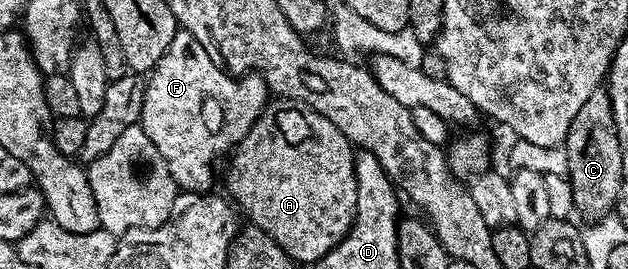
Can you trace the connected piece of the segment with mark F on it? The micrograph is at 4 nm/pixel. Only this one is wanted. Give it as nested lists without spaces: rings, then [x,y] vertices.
[[[178,29],[171,44],[167,44],[167,52],[163,52],[159,64],[148,75],[139,124],[143,132],[151,136],[151,144],[159,148],[159,156],[167,160],[171,176],[178,187],[185,192],[205,192],[212,187],[209,185],[213,182],[213,165],[217,158],[223,157],[225,153],[228,155],[245,139],[247,132],[265,109],[270,94],[271,91],[260,74],[234,76],[226,72],[211,51],[203,48],[199,40],[195,40],[195,36]]]

